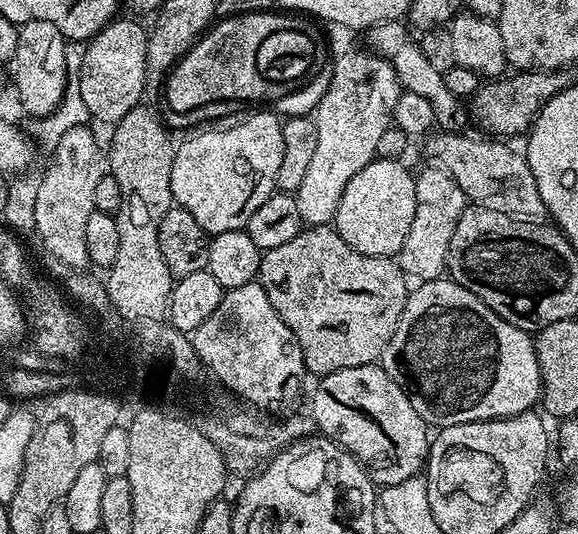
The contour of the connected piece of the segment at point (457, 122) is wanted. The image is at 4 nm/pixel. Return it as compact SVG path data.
M390 20L384 24L378 24L372 28L366 29L367 36L366 47L377 56L384 56L393 66L393 70L399 75L400 89L419 94L432 104L434 112L434 123L440 129L448 132L459 132L466 124L469 124L469 112L466 107L461 105L460 97L449 94L449 90L443 81L443 73L438 72L432 64L421 54L416 37L409 31L406 23Z

